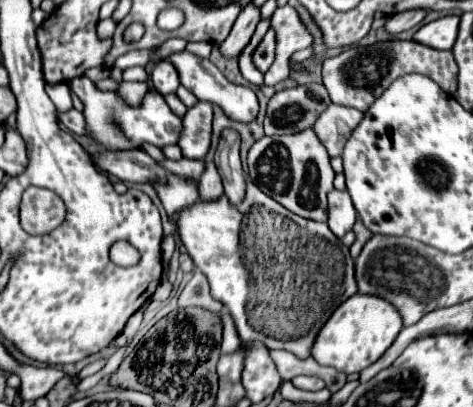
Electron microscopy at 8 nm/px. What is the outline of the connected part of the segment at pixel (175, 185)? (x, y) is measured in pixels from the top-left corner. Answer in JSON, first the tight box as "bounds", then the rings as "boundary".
{"bounds":[154,175,198,215],"boundary":[[[176,175],[168,177],[166,185],[154,185],[154,189],[158,191],[162,205],[166,209],[168,215],[173,215],[176,209],[180,207],[190,207],[192,203],[198,201],[198,191],[196,191],[196,183],[194,181],[184,181]]]}

